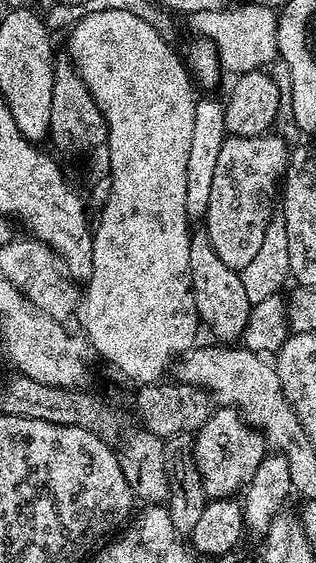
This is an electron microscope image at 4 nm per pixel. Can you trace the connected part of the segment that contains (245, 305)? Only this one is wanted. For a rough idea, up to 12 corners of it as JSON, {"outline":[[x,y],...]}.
{"outline":[[196,228],[191,290],[200,322],[219,343],[242,338],[251,314],[239,273]]}

